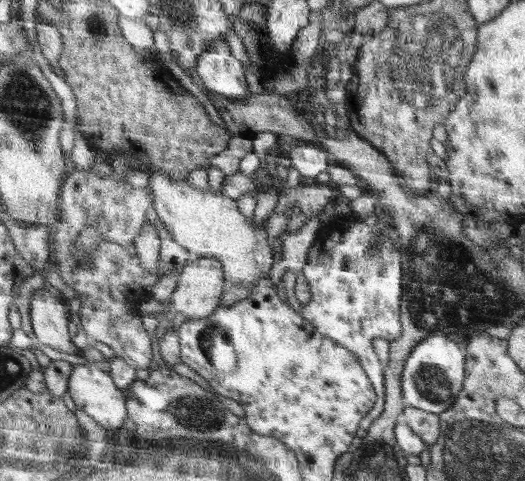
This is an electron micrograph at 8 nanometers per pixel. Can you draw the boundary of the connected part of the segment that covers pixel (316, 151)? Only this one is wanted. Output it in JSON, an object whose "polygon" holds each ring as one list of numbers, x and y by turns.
{"polygon":[[300,141,288,154,291,165,300,172,301,180,305,182,313,182,317,175,330,165,327,160,328,154,315,142]]}

